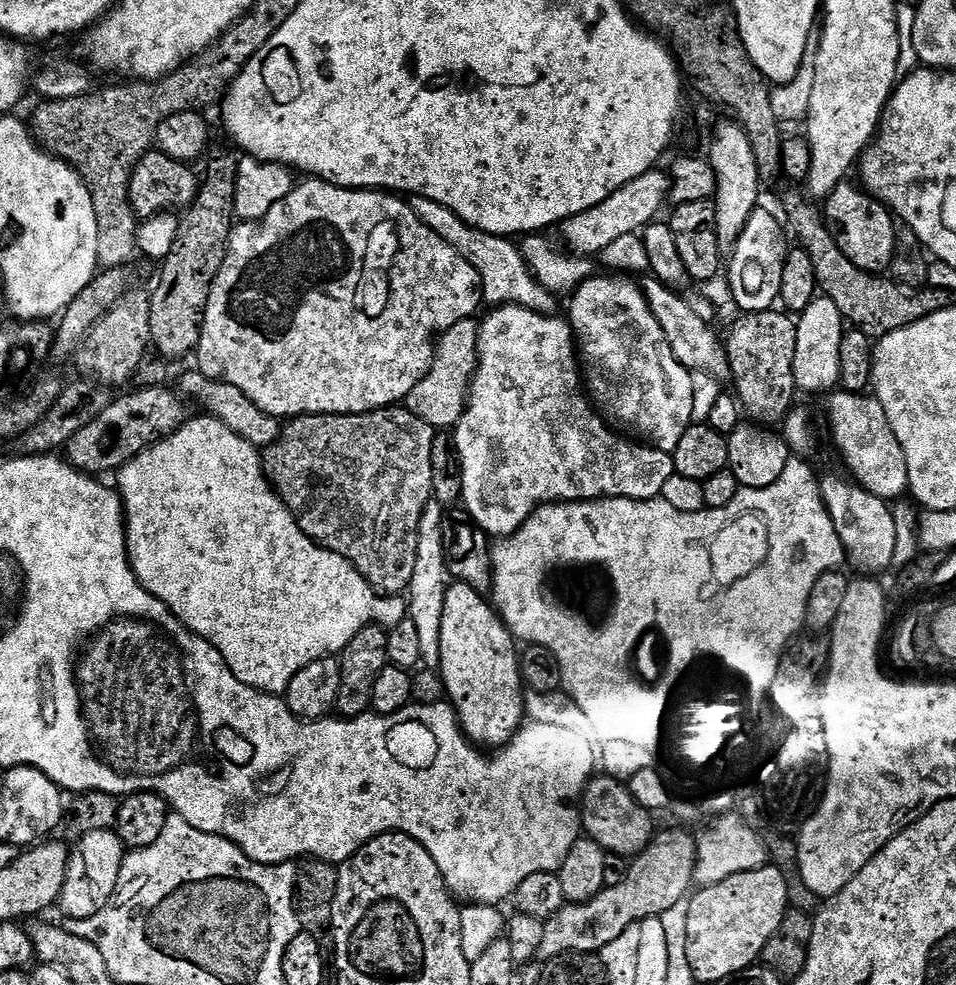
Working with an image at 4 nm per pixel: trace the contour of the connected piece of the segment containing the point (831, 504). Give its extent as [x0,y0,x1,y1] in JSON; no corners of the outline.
[820,477,900,575]

